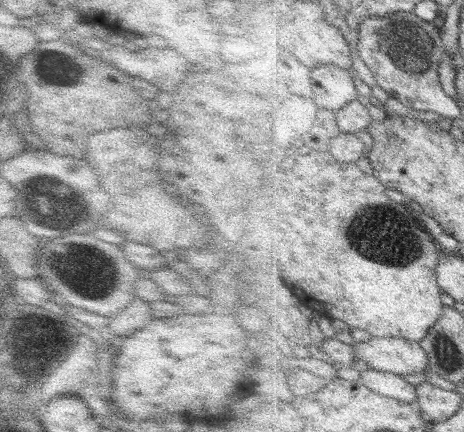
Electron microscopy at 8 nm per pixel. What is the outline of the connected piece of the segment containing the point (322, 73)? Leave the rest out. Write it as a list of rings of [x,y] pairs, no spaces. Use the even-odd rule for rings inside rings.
[[[333,65],[315,69],[313,79],[317,79],[317,87],[313,89],[317,91],[317,101],[321,103],[321,107],[336,112],[352,101],[363,99],[355,85],[354,74]]]

